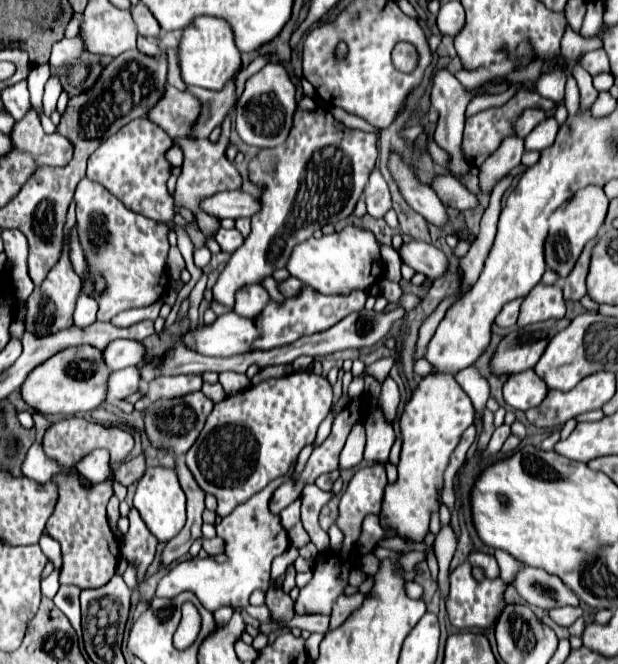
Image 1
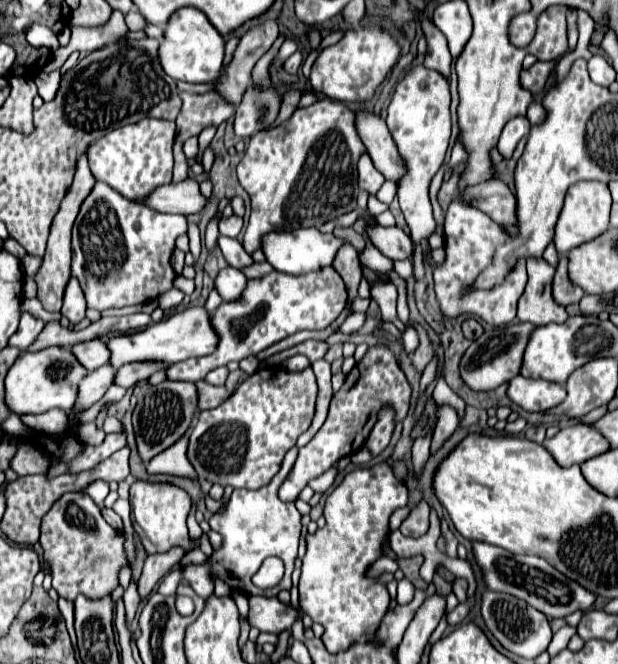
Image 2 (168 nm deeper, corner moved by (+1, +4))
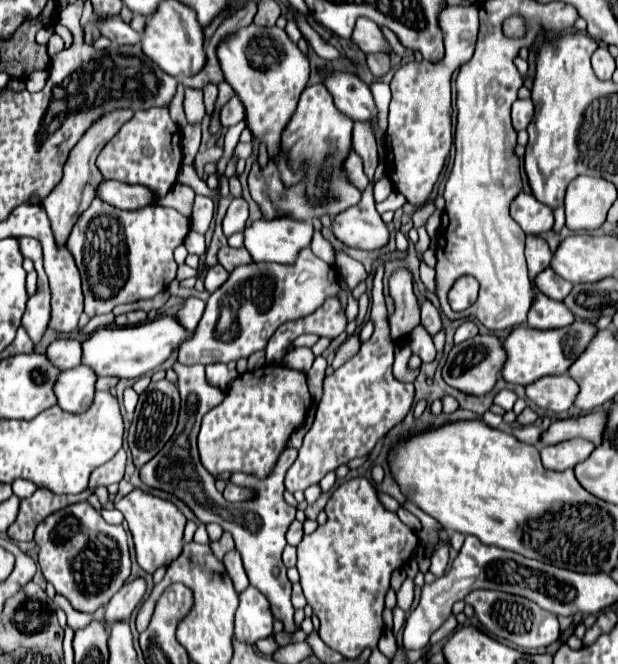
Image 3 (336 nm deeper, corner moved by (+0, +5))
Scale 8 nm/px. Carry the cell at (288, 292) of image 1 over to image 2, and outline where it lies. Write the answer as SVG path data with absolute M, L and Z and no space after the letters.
M253 262L251 266L241 268L241 272L243 272L247 278L261 278L261 276L273 272L273 268L271 268L267 262Z

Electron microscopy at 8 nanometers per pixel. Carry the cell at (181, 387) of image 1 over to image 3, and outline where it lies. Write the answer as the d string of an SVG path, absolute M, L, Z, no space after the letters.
M310 249L300 253L296 265L240 265L230 279L210 295L206 311L196 327L196 337L178 349L182 365L230 363L266 347L272 333L294 319L314 313L328 297L338 297L338 271Z

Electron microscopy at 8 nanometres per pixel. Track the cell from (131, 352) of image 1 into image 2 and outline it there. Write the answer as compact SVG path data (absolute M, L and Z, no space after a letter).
M99 338L89 340L89 342L79 342L77 346L71 348L71 352L81 362L81 366L89 372L103 364L109 364L109 350L107 350L105 342Z

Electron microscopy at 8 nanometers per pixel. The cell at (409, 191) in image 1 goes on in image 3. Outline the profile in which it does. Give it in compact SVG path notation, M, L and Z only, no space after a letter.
M340 71L328 73L322 83L328 87L336 107L344 115L348 115L352 121L362 121L372 127L378 151L384 155L384 131L378 127L378 109L368 85L364 85L356 75Z

